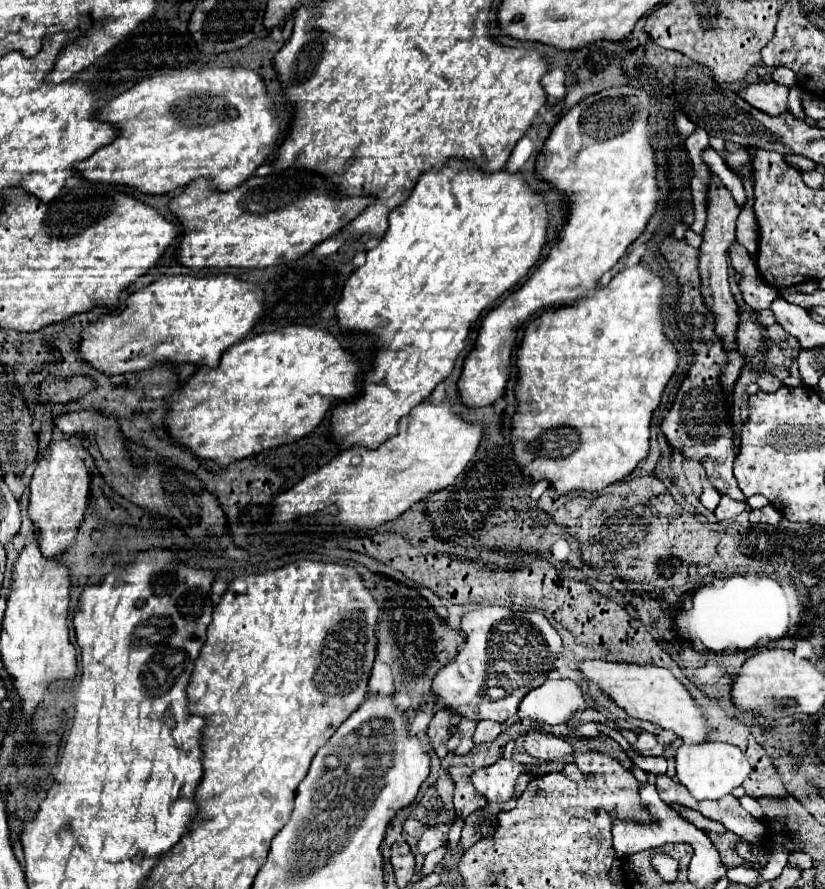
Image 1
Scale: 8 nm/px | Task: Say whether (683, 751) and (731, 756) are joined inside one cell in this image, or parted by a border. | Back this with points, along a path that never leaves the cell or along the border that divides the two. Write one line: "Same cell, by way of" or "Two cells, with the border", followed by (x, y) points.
Same cell, by way of (707, 754)

